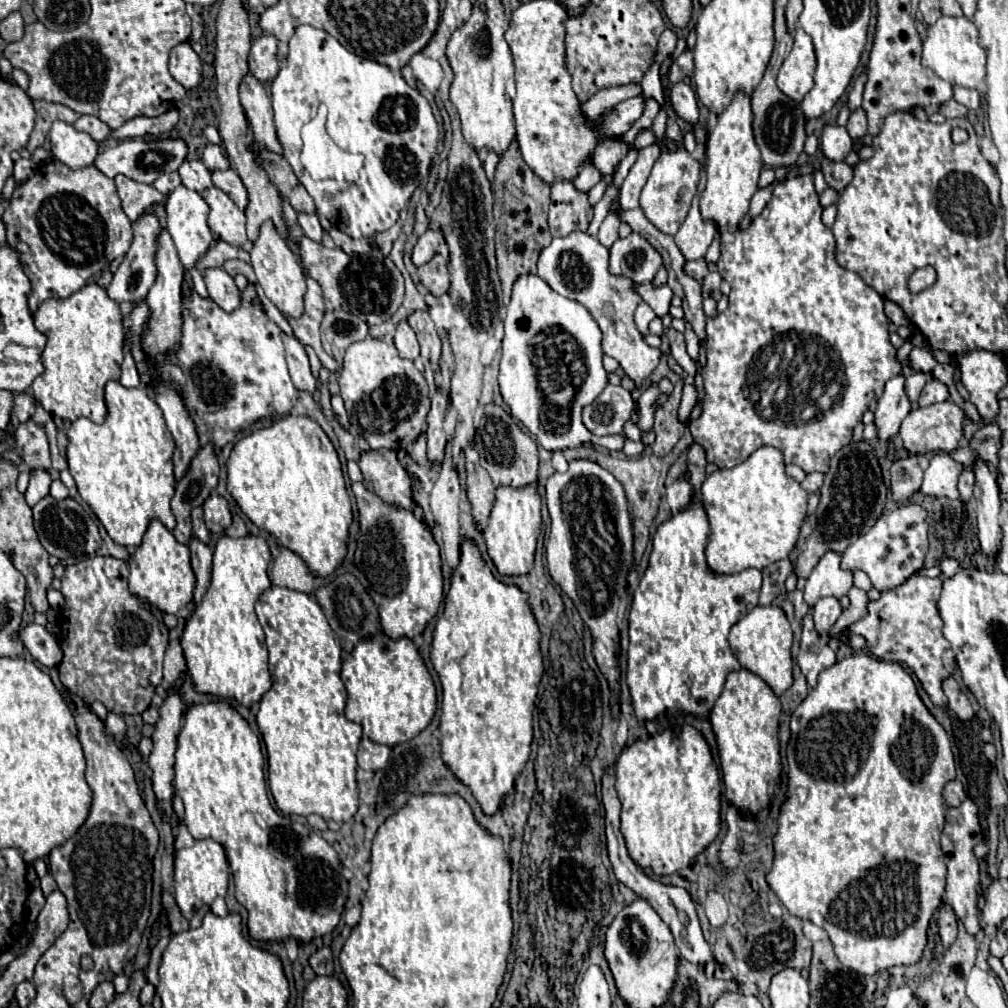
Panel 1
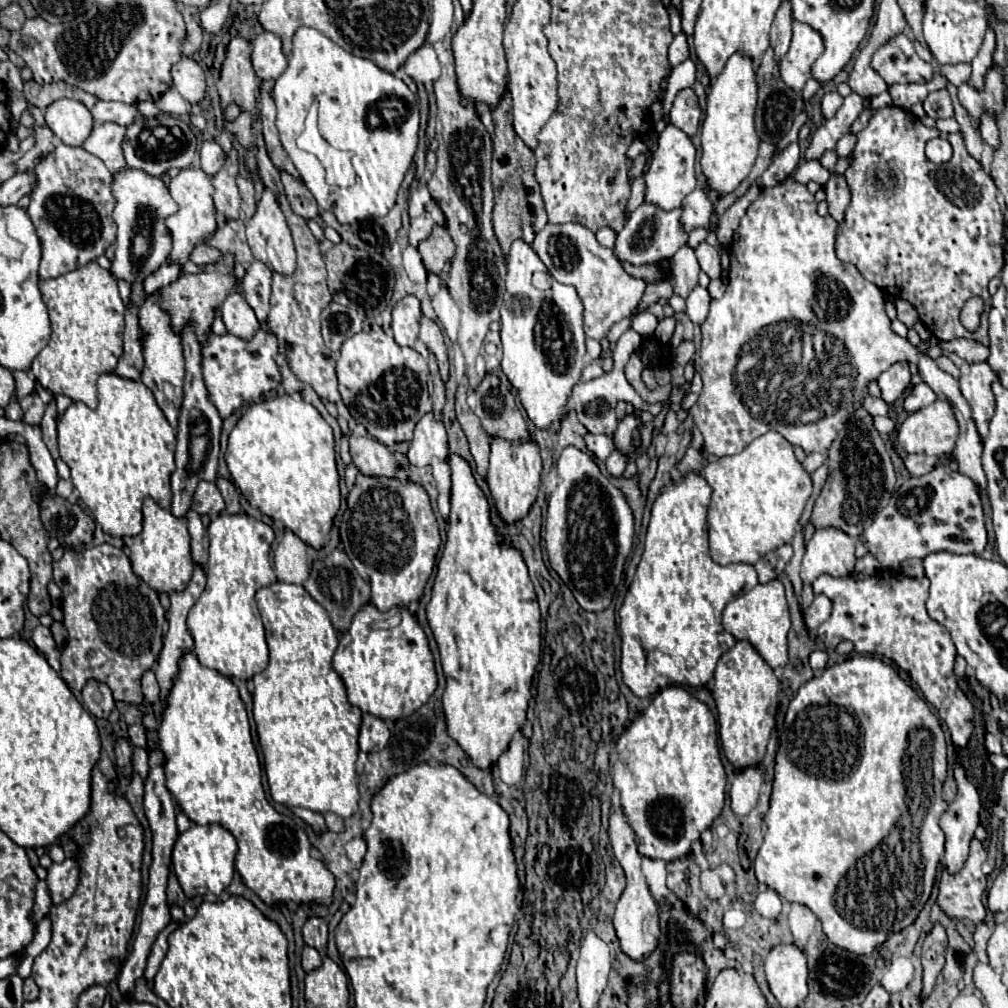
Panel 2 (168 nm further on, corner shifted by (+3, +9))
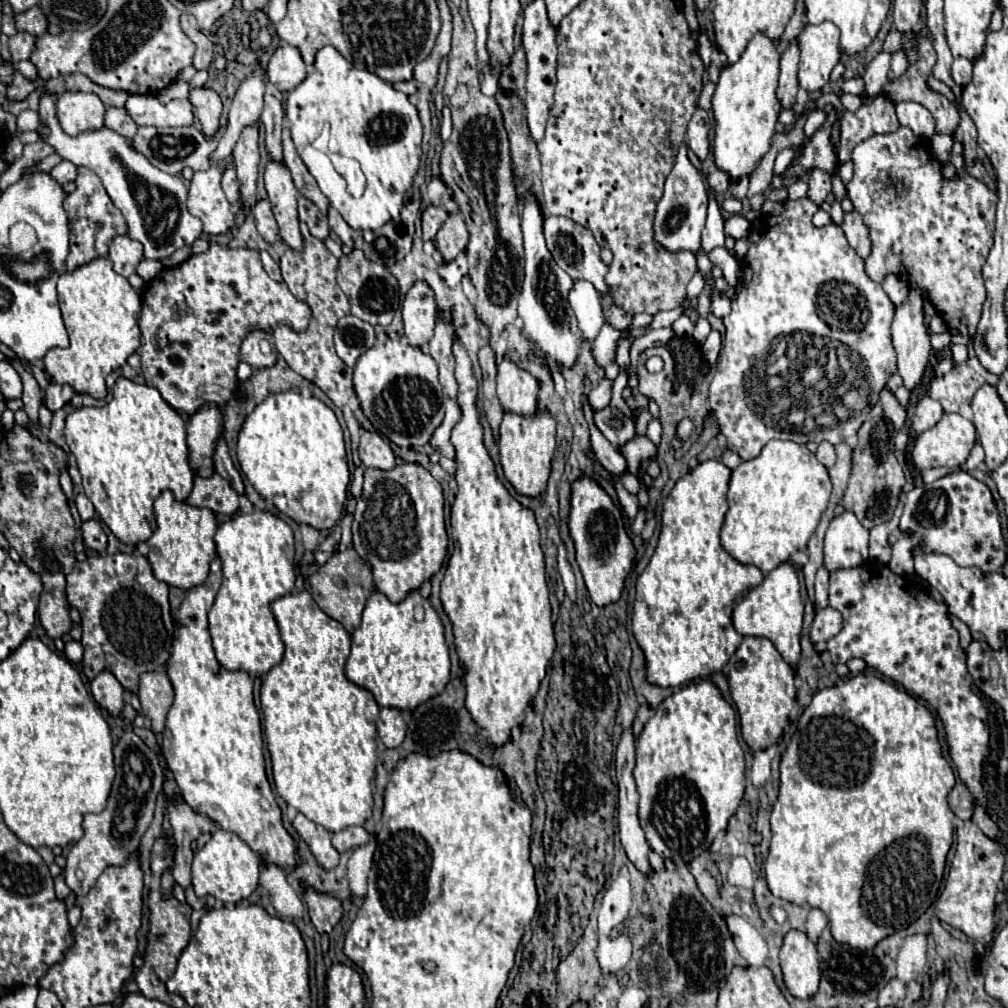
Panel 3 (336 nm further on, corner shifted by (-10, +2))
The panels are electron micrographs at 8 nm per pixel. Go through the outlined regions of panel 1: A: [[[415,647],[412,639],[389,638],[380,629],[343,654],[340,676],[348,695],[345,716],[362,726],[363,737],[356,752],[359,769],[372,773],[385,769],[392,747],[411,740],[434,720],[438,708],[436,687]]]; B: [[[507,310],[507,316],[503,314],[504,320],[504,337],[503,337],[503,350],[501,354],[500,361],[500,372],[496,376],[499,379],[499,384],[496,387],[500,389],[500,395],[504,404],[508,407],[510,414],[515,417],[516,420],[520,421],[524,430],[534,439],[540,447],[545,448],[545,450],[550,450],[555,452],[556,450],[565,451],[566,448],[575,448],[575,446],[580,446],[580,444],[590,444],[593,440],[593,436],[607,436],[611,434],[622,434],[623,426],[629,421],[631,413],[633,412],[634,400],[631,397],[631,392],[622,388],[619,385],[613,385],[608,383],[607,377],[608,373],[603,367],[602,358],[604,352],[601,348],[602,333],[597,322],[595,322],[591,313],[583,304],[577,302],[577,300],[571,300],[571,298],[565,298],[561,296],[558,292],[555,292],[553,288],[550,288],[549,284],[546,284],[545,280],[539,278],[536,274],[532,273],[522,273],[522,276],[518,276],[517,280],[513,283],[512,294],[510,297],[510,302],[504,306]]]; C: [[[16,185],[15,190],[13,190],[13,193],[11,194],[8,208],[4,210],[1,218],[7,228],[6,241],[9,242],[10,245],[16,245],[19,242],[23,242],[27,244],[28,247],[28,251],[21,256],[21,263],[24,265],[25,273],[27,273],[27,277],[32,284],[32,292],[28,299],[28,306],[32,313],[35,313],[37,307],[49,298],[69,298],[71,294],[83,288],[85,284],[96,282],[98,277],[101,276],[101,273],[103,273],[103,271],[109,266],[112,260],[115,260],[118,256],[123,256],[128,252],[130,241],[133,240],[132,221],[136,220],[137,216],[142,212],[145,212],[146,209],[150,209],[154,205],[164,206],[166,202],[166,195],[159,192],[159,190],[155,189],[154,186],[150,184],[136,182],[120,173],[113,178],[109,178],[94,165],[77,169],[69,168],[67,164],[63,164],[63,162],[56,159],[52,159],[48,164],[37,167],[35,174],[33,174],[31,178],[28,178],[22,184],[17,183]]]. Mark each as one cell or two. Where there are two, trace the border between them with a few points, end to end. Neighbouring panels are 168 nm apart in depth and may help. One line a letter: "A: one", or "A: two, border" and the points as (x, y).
A: two, border (363, 736), (367, 735), (371, 739), (391, 747)
B: two, border (607, 382), (600, 394), (581, 411), (582, 423), (592, 436)
C: two, border (112, 178), (122, 209), (132, 220)

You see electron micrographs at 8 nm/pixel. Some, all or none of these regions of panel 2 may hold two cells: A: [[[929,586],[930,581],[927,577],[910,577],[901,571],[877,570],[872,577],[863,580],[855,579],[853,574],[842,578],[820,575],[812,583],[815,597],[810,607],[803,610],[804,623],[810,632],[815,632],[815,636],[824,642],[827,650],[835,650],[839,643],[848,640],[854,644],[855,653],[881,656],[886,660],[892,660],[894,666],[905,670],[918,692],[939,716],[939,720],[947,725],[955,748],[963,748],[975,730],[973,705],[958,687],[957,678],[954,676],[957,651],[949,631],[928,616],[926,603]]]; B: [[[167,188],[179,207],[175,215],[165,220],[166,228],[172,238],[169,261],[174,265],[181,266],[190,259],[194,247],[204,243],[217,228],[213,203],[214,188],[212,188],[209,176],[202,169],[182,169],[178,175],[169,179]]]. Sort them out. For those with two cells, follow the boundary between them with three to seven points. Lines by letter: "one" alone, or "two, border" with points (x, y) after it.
A: two, border (815, 594), (822, 593), (831, 603), (828, 618), (815, 631)
B: one

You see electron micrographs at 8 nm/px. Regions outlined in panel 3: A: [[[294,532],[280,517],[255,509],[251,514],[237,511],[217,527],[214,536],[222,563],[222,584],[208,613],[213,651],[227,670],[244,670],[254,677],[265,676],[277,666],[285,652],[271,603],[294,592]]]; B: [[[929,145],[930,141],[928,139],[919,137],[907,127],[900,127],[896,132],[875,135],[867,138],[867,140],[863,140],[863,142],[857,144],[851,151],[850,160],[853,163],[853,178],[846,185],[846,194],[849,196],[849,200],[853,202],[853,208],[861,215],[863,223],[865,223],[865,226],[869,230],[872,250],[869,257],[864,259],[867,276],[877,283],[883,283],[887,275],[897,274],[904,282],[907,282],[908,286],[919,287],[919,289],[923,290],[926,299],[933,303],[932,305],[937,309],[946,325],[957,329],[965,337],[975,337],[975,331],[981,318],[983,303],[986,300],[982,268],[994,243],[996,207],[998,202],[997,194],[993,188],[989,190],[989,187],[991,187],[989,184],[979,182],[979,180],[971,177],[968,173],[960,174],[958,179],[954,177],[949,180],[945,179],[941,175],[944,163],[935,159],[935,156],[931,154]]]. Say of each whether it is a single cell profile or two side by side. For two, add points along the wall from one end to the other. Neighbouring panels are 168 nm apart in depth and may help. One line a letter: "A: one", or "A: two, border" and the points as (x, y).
A: one
B: one

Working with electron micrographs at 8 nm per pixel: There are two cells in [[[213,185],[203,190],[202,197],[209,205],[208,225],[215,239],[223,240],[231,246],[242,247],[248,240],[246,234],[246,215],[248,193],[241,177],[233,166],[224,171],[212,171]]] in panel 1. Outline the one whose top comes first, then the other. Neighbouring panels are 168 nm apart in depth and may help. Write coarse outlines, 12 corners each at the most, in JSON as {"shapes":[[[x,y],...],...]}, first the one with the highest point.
{"shapes":[[[233,166],[212,171],[212,182],[241,211],[248,193]],[[215,185],[203,190],[215,239],[242,247],[244,211]]]}

